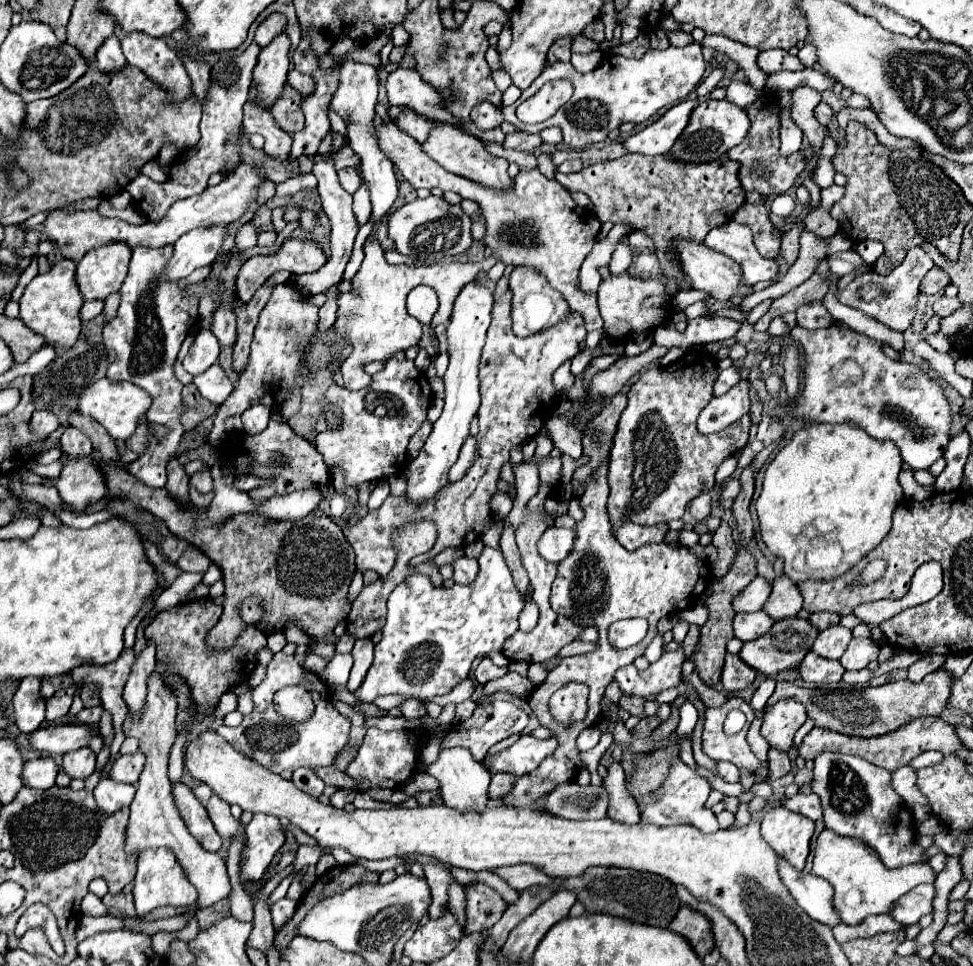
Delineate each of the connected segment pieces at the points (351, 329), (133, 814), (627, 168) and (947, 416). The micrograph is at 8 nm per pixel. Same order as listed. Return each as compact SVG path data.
M366 239L364 243L364 261L358 273L352 277L354 289L350 293L342 293L338 297L338 319L334 329L338 335L346 335L352 341L352 353L342 363L342 377L344 385L350 391L358 391L371 383L371 376L364 370L364 365L372 361L384 361L398 351L406 351L412 345L418 345L422 337L422 323L408 315L406 311L406 297L418 285L430 285L440 299L440 307L432 317L432 327L446 323L450 319L450 311L458 291L484 269L488 271L498 257L490 255L480 263L432 263L432 265L390 265L384 261L384 251L374 239Z
M152 673L148 685L148 697L144 705L144 713L140 719L132 719L130 715L124 721L124 733L140 739L140 751L146 755L144 771L140 773L138 791L130 805L130 823L126 829L126 853L140 855L146 849L168 847L174 851L178 863L182 865L188 881L198 891L198 905L212 907L220 899L230 893L230 879L226 873L226 863L220 853L210 853L200 847L200 843L190 835L184 819L180 817L178 809L174 807L172 799L172 783L168 779L168 757L170 747L176 741L176 697L174 693L162 683L160 673Z
M630 153L630 155L624 155L614 161L588 165L580 173L564 175L564 173L556 171L556 181L560 181L568 191L586 193L592 199L594 213L602 223L612 223L612 225L622 223L622 225L630 227L630 233L634 233L634 231L646 233L654 241L656 249L666 253L668 259L674 261L674 255L670 255L672 239L682 237L682 239L692 239L692 241L704 241L704 237L708 235L710 229L730 221L732 215L736 213L736 209L744 205L746 191L740 185L738 167L740 167L740 163L732 161L728 155L722 155L720 159L710 161L710 163L686 163L686 161L672 159L670 155L646 157L646 155Z
M798 325L790 331L794 345L800 347L806 367L804 367L804 389L796 399L796 405L786 405L786 413L796 419L812 421L812 423L844 423L850 421L862 427L874 439L890 439L898 445L902 459L916 471L928 469L934 461L938 461L946 443L950 443L950 427L952 413L950 401L944 397L944 391L936 379L931 379L925 372L912 363L892 361L882 353L882 341L870 339L854 329L846 329L842 325L832 325L828 329L798 329Z

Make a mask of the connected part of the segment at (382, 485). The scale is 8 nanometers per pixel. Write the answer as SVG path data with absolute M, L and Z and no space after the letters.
M380 481L380 483L376 485L376 489L372 491L372 495L370 495L368 509L370 509L370 511L372 511L372 509L378 509L380 503L382 503L388 495L390 495L390 487L388 487L388 483L386 483L386 481Z

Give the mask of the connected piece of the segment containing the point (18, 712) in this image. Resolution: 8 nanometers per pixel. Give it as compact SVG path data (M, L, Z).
M26 677L14 695L14 719L22 733L34 733L44 721L44 699L38 693L40 679Z

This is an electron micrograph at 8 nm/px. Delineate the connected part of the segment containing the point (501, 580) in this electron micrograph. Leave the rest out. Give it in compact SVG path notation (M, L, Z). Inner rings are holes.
M484 547L478 565L480 571L468 585L454 585L450 589L434 587L428 577L412 575L392 591L388 597L388 617L382 629L382 641L374 647L374 663L364 683L354 691L358 701L372 703L380 695L402 695L426 701L430 697L450 693L454 685L468 677L472 661L478 657L488 657L494 665L510 663L502 653L502 643L518 629L518 615L524 603L514 587L500 549Z

